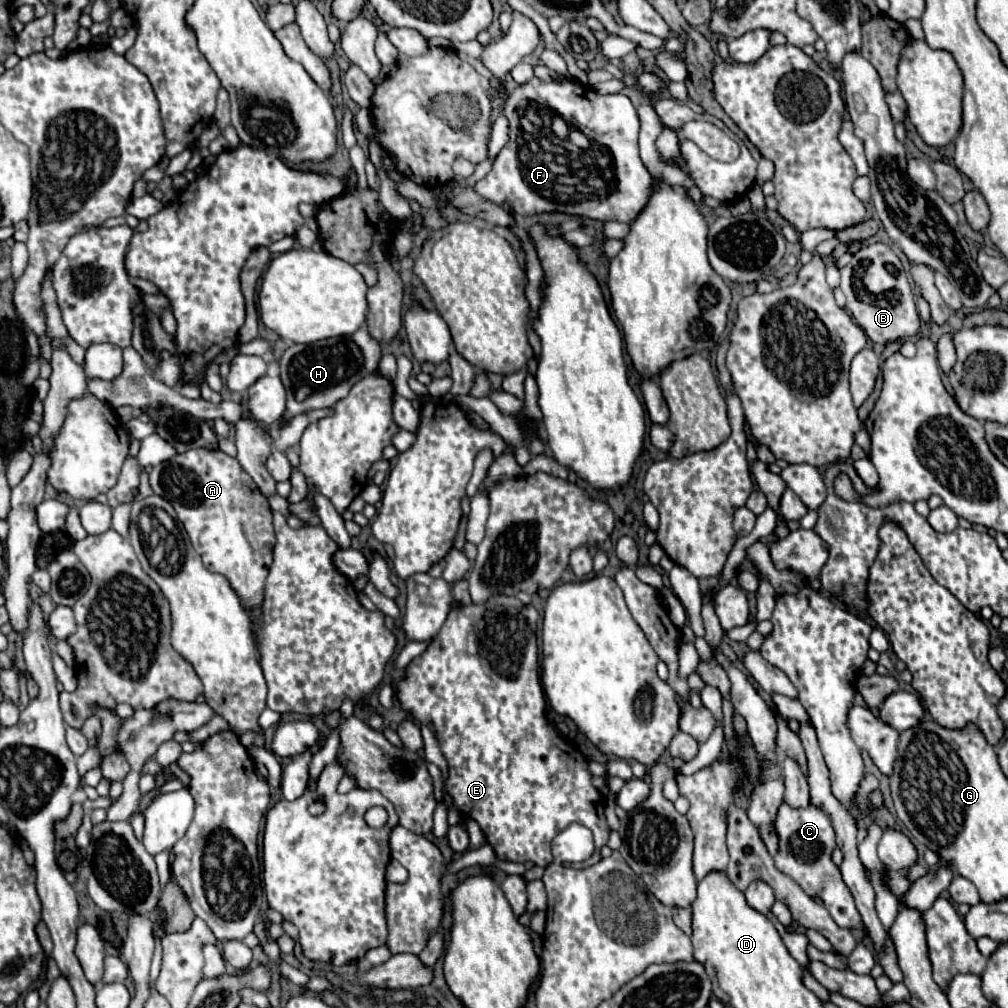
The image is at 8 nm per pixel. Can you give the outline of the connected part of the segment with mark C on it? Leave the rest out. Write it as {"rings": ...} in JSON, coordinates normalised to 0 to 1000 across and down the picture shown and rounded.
{"rings":[[[776,795],[768,813],[768,826],[772,828],[772,846],[768,848],[770,860],[784,868],[804,890],[813,892],[825,912],[835,922],[855,924],[855,910],[849,902],[847,890],[835,874],[833,860],[825,854],[825,844],[829,842],[829,828],[817,805],[813,805],[810,799],[784,801],[780,795]]]}

